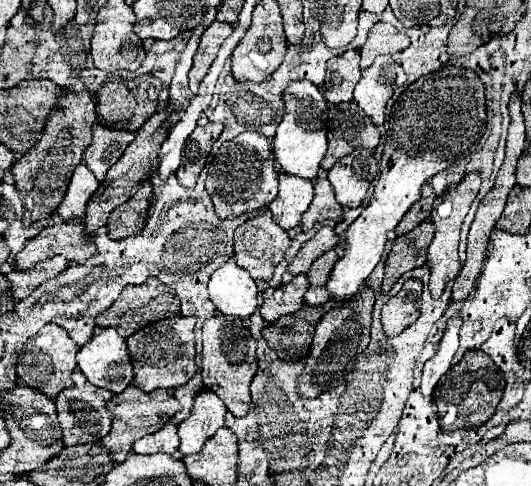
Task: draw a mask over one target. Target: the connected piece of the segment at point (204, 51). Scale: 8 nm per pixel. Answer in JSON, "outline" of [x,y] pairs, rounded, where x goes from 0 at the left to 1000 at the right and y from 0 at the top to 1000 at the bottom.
{"outline":[[[403,43],[399,51],[388,56],[388,64],[380,68],[380,80],[377,80],[377,93],[369,101],[369,113],[365,113],[365,134],[354,150],[354,163],[358,163],[358,187],[362,195],[373,191],[373,171],[380,167],[380,158],[392,150],[392,138],[395,130],[403,126],[414,93],[422,88],[422,80],[437,68],[437,56],[429,47],[414,47],[414,43]]]}

